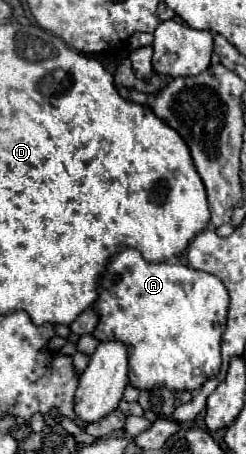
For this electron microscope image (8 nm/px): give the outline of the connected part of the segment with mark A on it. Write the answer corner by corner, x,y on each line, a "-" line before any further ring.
125,248
107,262
97,288
99,298
95,312
99,316
99,324
93,330
93,336
99,342
115,340
129,346
127,354
131,386
139,390
165,386
171,392
191,392
199,390
205,380
217,378
221,370
221,334
225,330
229,310
229,294
217,276
185,264
151,264
143,260
141,252
135,248

